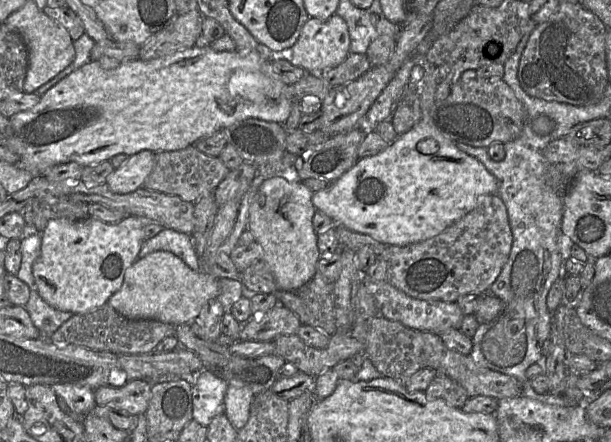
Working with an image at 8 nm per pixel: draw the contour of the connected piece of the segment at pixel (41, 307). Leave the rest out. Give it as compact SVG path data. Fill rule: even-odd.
M31 290L24 308L33 324L48 338L74 315L72 312L60 311L50 306L41 298L37 290Z

